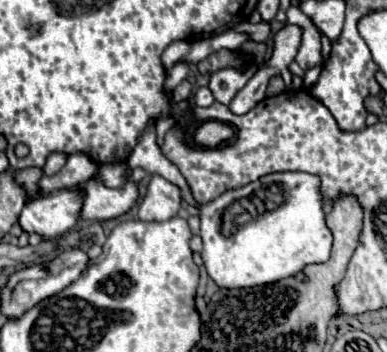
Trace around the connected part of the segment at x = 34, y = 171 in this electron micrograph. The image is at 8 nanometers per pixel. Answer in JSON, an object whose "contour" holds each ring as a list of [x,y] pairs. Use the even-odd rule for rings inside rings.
{"contour":[[[24,168],[16,172],[16,180],[28,190],[28,196],[36,194],[36,184],[42,178],[42,170],[40,168]]]}

